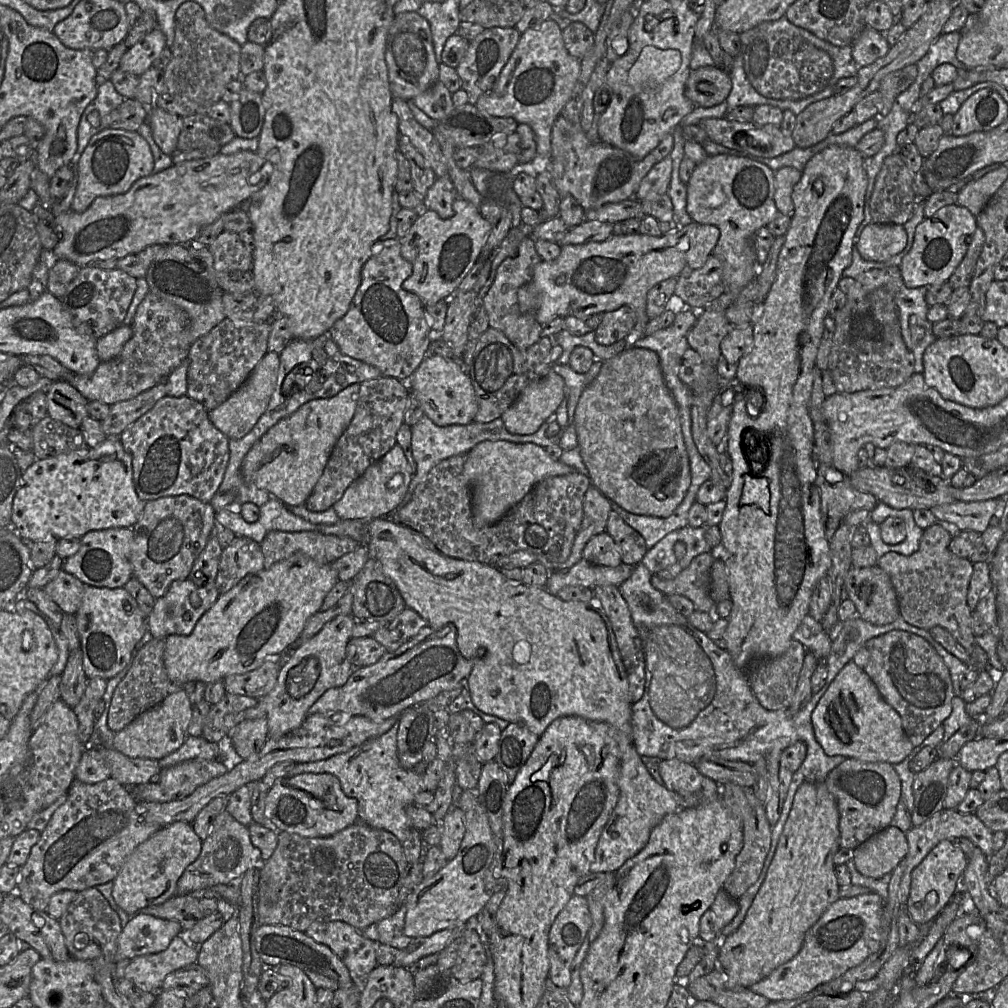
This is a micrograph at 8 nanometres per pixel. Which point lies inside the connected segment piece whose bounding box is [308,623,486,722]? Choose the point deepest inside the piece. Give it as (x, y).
(430, 662)

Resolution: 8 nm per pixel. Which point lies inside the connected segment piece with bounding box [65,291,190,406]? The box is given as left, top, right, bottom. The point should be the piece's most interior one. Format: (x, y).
(157, 346)

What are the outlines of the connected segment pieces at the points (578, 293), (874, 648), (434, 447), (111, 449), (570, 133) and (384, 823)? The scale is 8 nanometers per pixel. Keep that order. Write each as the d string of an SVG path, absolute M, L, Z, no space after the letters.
M692 222L661 236L634 232L612 235L601 242L563 245L555 260L538 263L531 282L519 288L520 310L533 314L544 326L556 317L582 319L628 306L635 312L632 336L642 336L650 320L646 313L649 290L663 280L678 278L686 267L701 268L712 254L719 235L715 225Z
M892 630L866 641L853 662L868 674L882 698L898 712L914 747L950 716L955 697L950 672L942 657L924 638L907 631Z
M424 414L419 422L410 428L412 435L411 450L416 462L416 472L411 479L408 492L400 503L398 509L405 506L412 499L416 487L426 480L430 470L441 461L452 456L467 454L477 444L488 440L494 441L494 438L501 437L510 441L513 440L513 434L507 431L501 417L489 423L473 421L467 425L453 424L439 427L435 425L426 414Z
M107 437L96 447L70 451L52 458L38 459L22 472L19 487L15 493L12 504L11 528L27 543L44 541L51 538L81 538L89 531L110 528L132 527L143 512L145 501L139 499L133 482L132 457L125 451L119 437Z
M560 114L552 126L547 171L561 199L571 195L584 210L596 209L606 203L634 198L642 179L656 163L670 155L673 145L673 134L666 134L655 149L643 159L637 160L629 153L602 141L591 142L581 124L571 123Z
M399 720L384 734L368 739L347 752L327 759L308 763L295 763L286 777L303 773L330 773L336 776L344 794L358 802L358 818L372 828L383 829L394 834L403 843L413 825L405 808L414 804L415 796L425 790L423 775L412 769L401 767L397 754Z

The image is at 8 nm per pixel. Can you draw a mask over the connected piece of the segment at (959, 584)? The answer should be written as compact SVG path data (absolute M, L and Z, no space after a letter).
M935 523L924 530L915 553L905 556L888 552L878 559L877 565L889 575L897 594L900 616L907 623L926 630L935 626L946 629L965 648L977 666L976 670L987 670L989 658L975 640L971 625L972 610L967 604L974 563L949 550L952 538L948 530Z

